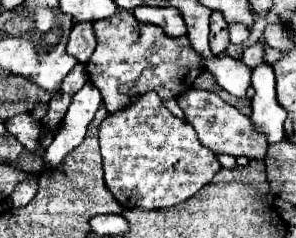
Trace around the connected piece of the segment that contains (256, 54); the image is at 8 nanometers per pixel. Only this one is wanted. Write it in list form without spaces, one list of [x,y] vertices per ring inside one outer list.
[[[256,42],[256,44],[248,46],[248,48],[244,50],[242,62],[244,62],[246,66],[250,66],[250,68],[256,68],[258,64],[262,64],[262,62],[264,62],[264,44]]]

